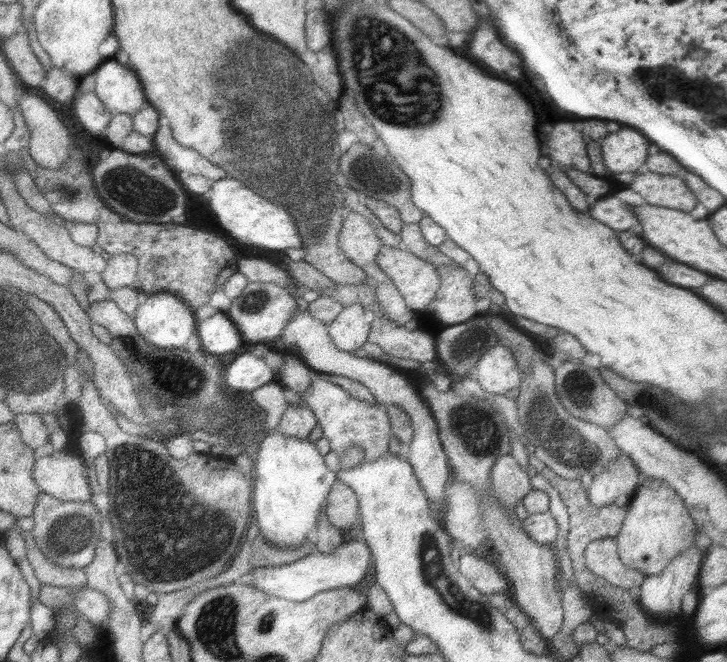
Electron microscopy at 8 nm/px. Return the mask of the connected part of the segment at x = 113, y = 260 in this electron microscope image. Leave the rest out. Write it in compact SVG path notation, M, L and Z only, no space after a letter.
M121 252L105 256L105 270L101 272L101 282L107 286L109 292L117 288L131 288L137 282L139 274L139 260L133 254Z

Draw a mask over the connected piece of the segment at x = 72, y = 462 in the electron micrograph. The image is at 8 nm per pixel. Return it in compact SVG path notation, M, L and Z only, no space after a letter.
M43 456L33 464L33 480L41 492L65 502L89 502L91 488L83 478L83 458Z

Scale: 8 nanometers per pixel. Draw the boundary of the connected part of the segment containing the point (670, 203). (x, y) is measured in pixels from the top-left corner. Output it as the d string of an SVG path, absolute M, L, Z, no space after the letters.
M639 174L629 186L631 192L639 194L649 206L671 208L679 212L691 212L697 206L695 194L687 188L679 176L665 174Z

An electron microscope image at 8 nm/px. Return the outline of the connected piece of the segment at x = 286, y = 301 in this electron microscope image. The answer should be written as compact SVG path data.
M249 282L245 286L245 290L233 300L231 308L225 314L239 328L239 334L245 342L255 344L261 340L273 340L273 344L275 344L277 338L281 336L281 330L285 328L285 324L289 322L289 318L293 316L295 310L297 310L297 304L287 290L283 290L275 284L251 284Z

